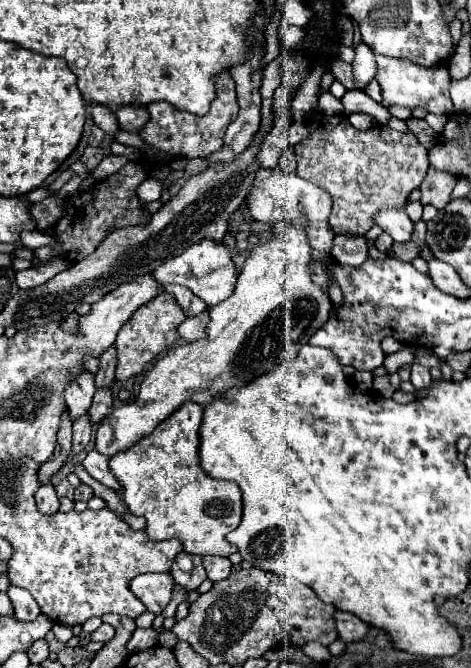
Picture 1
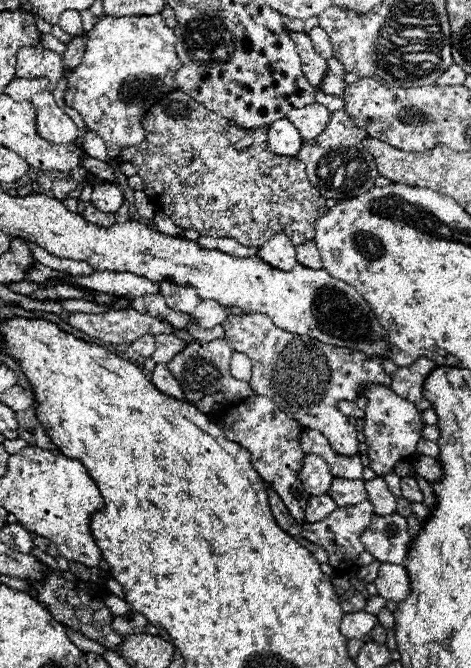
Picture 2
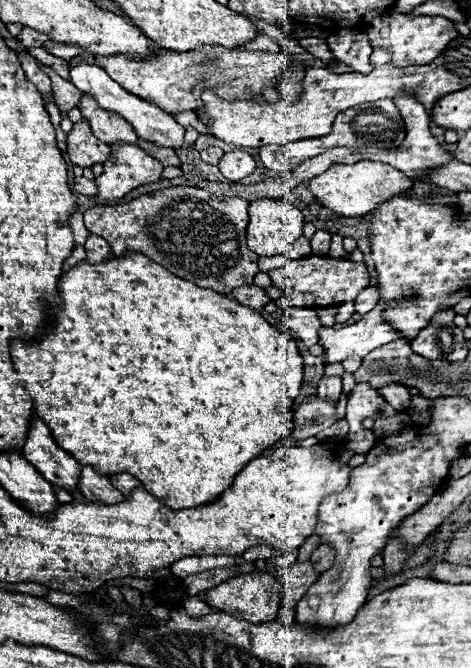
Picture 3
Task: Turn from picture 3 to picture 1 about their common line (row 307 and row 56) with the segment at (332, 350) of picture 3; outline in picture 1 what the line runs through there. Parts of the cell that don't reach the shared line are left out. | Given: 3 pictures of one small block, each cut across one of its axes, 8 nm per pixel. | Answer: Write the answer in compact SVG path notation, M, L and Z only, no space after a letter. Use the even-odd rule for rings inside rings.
M376 56L378 62L378 74L376 80L382 88L382 98L384 104L398 104L406 108L422 108L432 114L452 114L454 106L448 94L448 82L450 74L446 66L434 66L432 70L418 66L416 62L400 60L400 58L388 58L388 56Z

